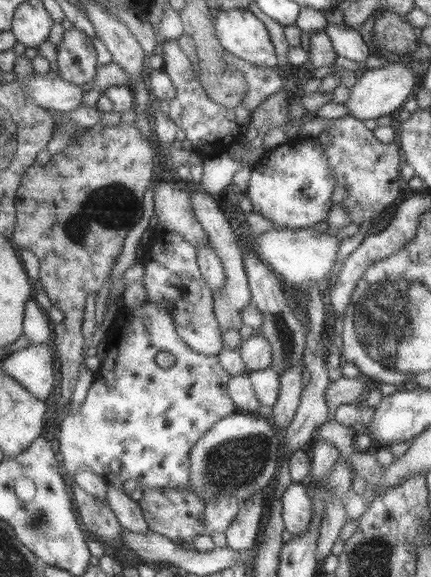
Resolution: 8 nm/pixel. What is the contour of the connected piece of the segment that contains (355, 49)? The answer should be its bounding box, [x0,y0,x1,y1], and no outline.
[324,23,370,62]

